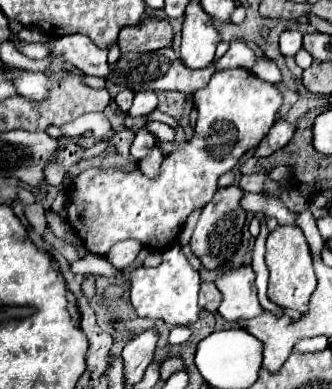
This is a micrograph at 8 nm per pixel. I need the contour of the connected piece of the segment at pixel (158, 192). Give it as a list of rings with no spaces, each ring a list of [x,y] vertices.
[[[243,68],[217,70],[213,74],[211,82],[205,88],[197,90],[193,94],[193,98],[195,98],[195,106],[199,110],[195,132],[193,132],[191,140],[177,144],[163,158],[159,174],[155,178],[145,176],[139,168],[133,168],[127,172],[121,166],[109,166],[109,168],[91,166],[89,170],[85,170],[77,178],[73,178],[73,182],[69,186],[69,200],[65,204],[65,216],[67,216],[65,220],[77,232],[77,236],[85,242],[85,248],[91,254],[105,256],[107,250],[115,242],[127,240],[127,238],[139,240],[143,246],[157,250],[157,252],[169,250],[175,244],[179,232],[183,230],[183,224],[187,222],[189,214],[201,210],[213,198],[219,176],[229,172],[247,150],[253,150],[261,142],[261,138],[267,134],[267,130],[277,120],[277,110],[283,100],[279,90],[273,84],[257,78],[255,74],[251,74]]]

